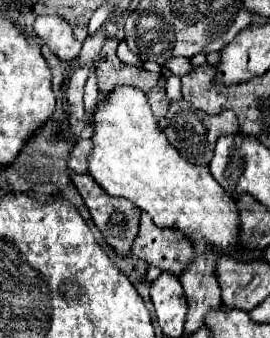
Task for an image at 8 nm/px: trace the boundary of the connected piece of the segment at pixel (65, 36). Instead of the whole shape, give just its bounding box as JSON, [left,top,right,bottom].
[33,16,81,62]

